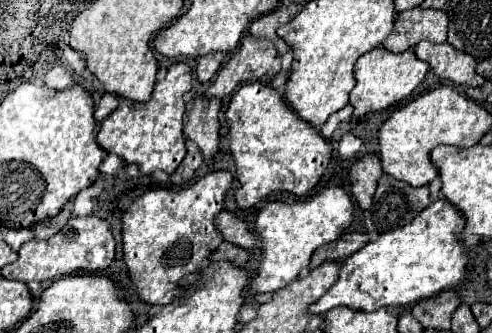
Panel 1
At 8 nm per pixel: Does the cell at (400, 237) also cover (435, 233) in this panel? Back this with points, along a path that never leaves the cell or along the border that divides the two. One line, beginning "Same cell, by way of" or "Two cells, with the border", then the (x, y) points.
Same cell, by way of (405, 241), (424, 249)

